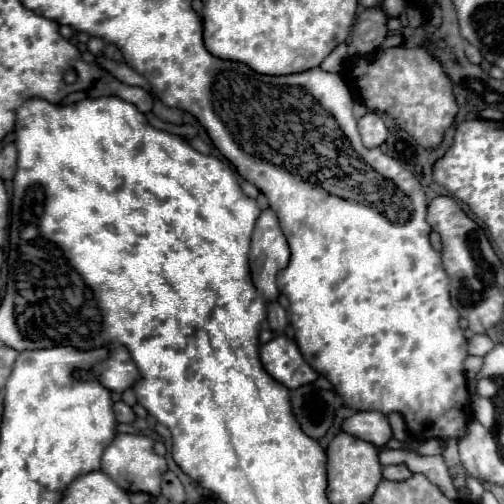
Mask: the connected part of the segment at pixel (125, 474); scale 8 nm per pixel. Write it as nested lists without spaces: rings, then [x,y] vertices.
[[[116,434],[112,444],[102,454],[102,472],[106,472],[122,490],[126,492],[146,492],[146,494],[160,494],[162,474],[168,470],[164,456],[154,454],[152,450],[154,440],[142,434]]]

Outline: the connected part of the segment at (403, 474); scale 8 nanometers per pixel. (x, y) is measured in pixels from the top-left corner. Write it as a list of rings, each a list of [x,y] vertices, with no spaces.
[[[392,464],[392,466],[384,466],[382,468],[382,476],[386,480],[402,480],[402,478],[410,478],[410,470],[406,464]]]

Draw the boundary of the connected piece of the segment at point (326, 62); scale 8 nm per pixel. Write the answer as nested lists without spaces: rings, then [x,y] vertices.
[[[338,44],[320,64],[322,70],[326,72],[340,72],[344,66],[344,58],[346,58],[346,44]]]

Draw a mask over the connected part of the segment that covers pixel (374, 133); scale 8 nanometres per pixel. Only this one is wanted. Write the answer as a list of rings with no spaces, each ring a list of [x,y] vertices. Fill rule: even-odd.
[[[366,112],[358,120],[358,132],[360,132],[366,148],[376,148],[376,146],[384,144],[384,140],[387,140],[388,137],[388,128],[376,112]]]

